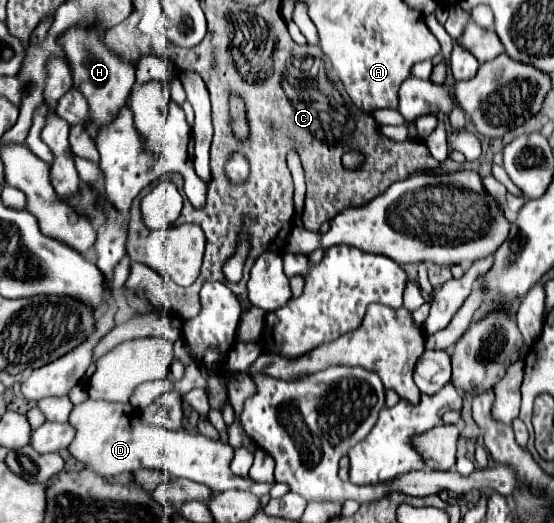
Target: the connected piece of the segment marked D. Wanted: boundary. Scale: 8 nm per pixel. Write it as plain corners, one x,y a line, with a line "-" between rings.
87,400
73,406
69,414
69,424
75,428
75,438
69,444
69,454
79,460
85,468
101,474
103,478
113,478
123,472
137,472
139,468
159,470
165,476
189,478
193,482
205,484
209,490
249,490
249,478
237,478
229,469
234,449
221,440
207,438
197,430
167,430
151,426
135,416
131,404
113,404

